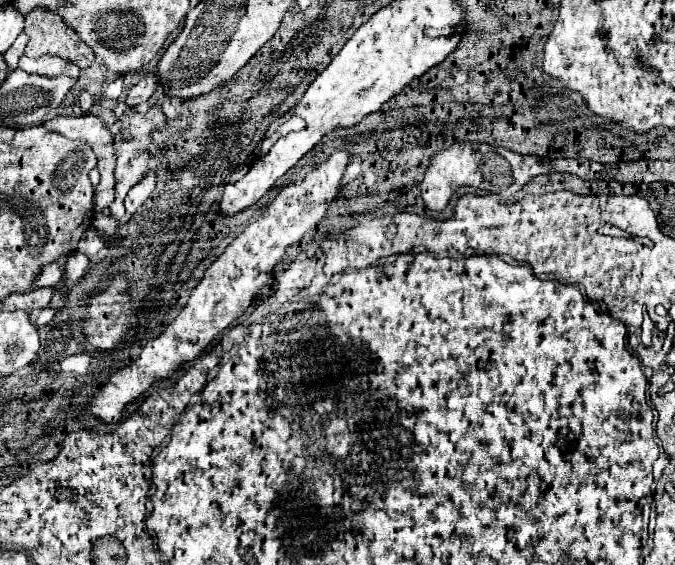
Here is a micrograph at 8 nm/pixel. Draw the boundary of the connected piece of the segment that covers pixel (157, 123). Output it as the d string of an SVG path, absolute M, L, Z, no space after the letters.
M151 104L147 112L139 112L139 110L131 110L130 116L123 116L123 122L117 120L115 124L107 126L109 132L113 134L113 146L115 146L115 154L117 154L117 166L115 166L115 202L123 206L123 200L127 196L127 192L131 190L131 186L135 186L149 170L149 160L151 160L151 154L149 154L149 132L161 128L165 122L165 114L161 112L159 104Z

